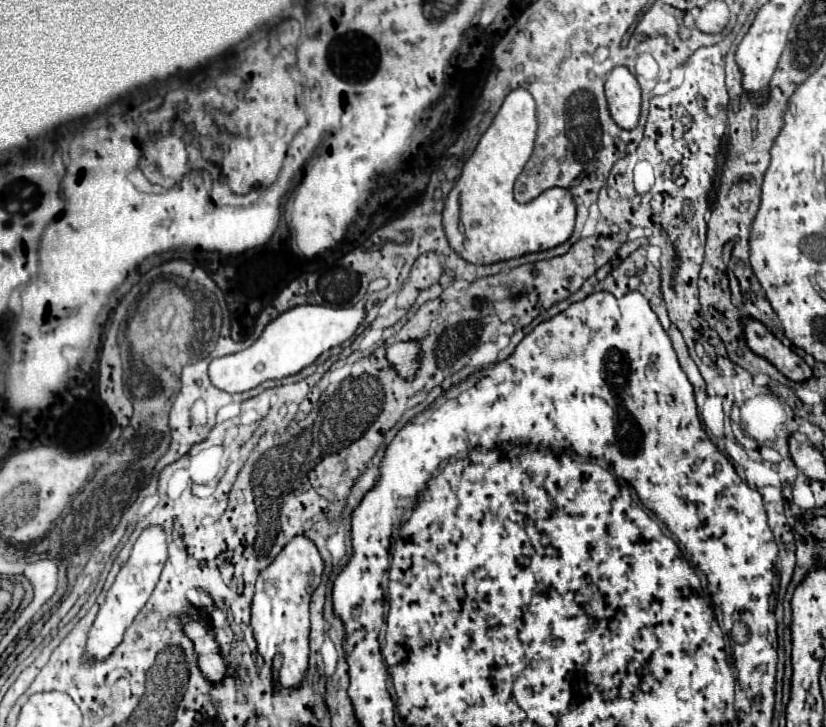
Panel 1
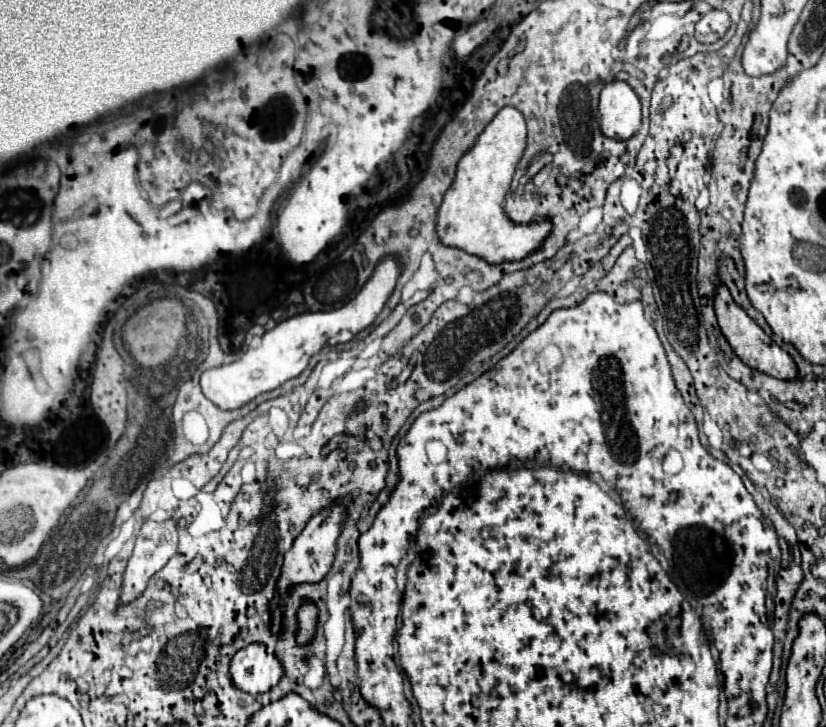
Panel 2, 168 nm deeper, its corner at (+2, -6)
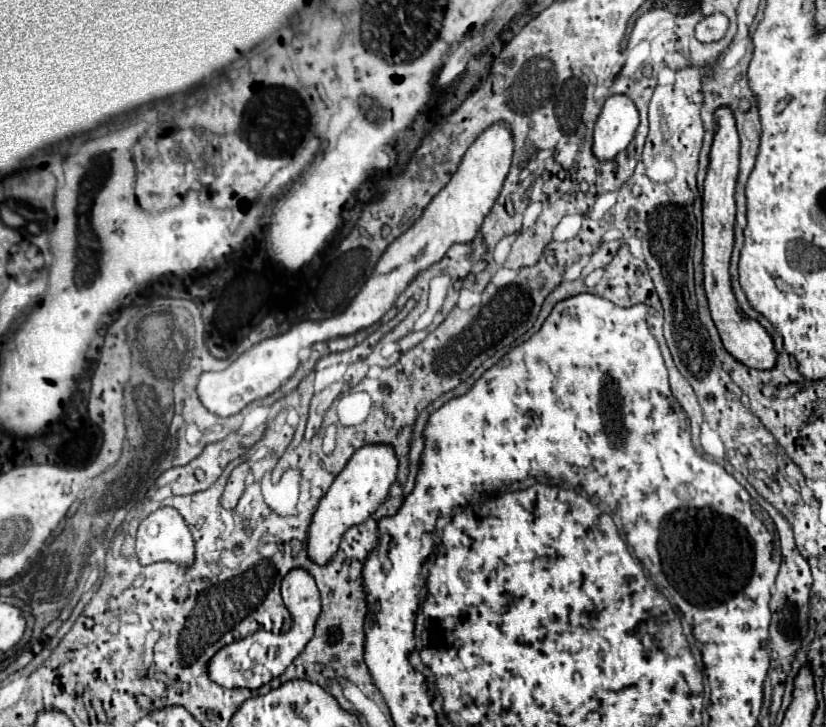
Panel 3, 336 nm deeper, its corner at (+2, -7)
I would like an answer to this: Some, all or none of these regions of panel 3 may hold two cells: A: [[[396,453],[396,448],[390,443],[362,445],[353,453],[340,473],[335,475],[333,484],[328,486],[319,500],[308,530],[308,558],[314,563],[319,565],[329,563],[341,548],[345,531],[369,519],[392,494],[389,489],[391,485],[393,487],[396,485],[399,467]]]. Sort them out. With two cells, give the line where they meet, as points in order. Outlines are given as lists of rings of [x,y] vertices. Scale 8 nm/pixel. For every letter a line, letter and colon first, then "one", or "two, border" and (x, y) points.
A: one

